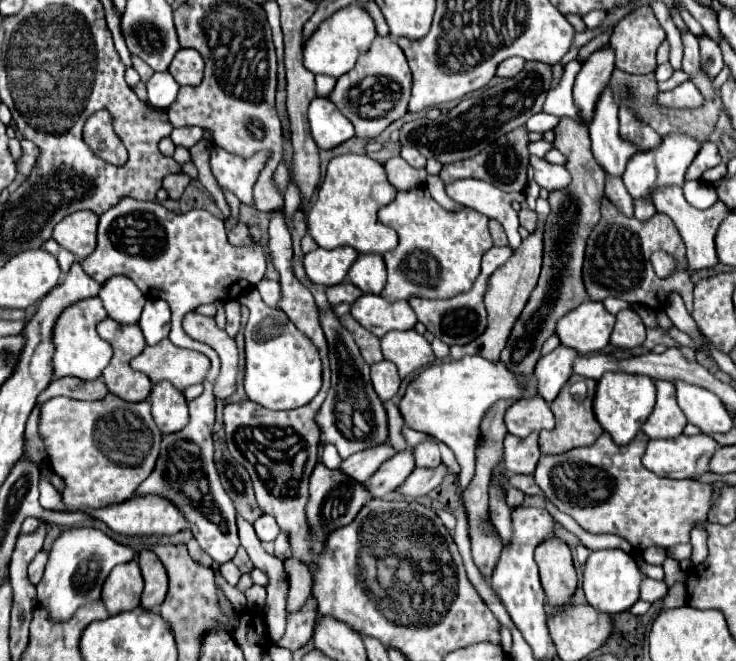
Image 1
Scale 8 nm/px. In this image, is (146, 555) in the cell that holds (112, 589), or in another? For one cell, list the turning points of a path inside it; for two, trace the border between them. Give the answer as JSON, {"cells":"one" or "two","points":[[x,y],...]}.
{"cells":"two","points":[[137,559],[144,580],[144,590],[141,596],[140,607]]}

